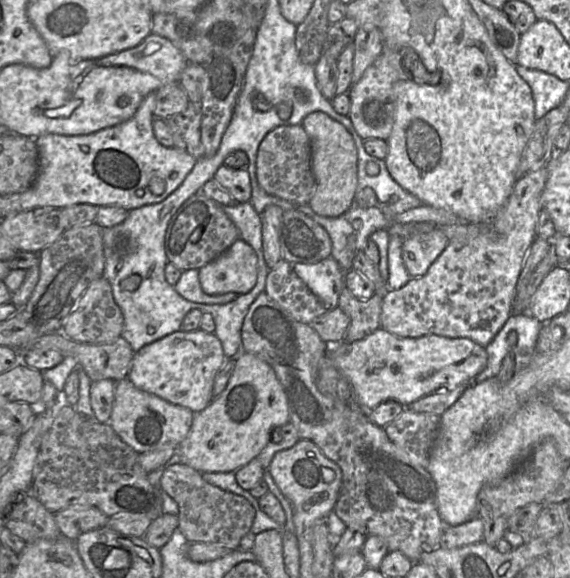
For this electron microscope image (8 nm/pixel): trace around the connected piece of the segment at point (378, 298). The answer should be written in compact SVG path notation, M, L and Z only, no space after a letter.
M347 287L342 290L338 306L350 318L344 341L351 343L362 340L381 328L383 297L384 295L375 294L368 300L359 300Z

